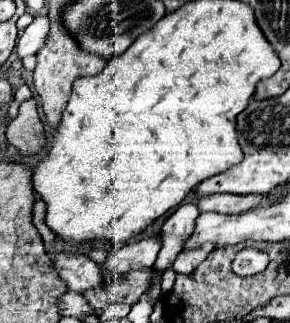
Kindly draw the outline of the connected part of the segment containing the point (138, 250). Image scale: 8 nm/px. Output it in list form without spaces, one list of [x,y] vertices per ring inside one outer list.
[[[143,238],[133,244],[125,244],[113,252],[109,252],[105,260],[105,268],[117,274],[125,274],[131,270],[139,270],[145,266],[153,266],[157,254],[161,250],[161,242],[157,238]]]

